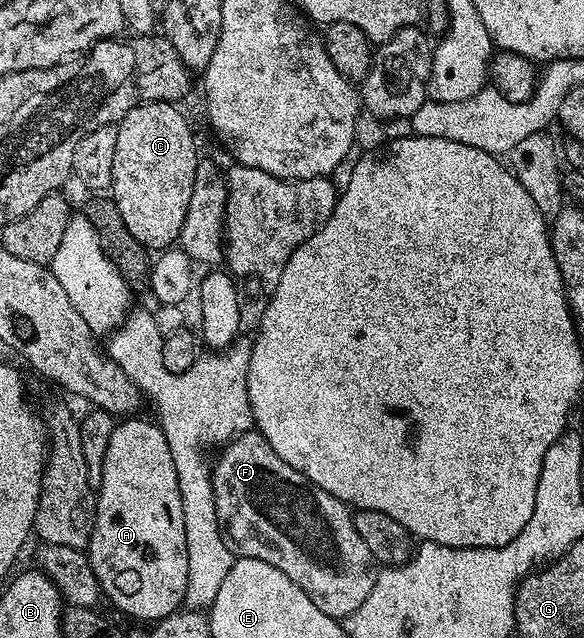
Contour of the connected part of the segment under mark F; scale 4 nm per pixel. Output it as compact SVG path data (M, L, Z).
M256 429L244 431L242 435L229 440L220 448L220 451L221 456L218 457L217 464L215 461L211 467L215 512L218 513L218 521L229 547L240 558L267 561L267 565L275 565L275 569L279 569L279 573L287 573L287 577L291 577L291 581L295 581L295 585L299 585L299 589L303 589L303 593L307 593L307 597L311 597L311 601L315 601L315 605L319 605L319 609L323 609L323 613L327 613L332 619L344 621L348 615L355 613L355 609L359 609L359 605L363 605L363 601L367 601L367 593L371 593L379 571L375 566L374 559L371 557L371 549L367 549L367 544L355 531L355 525L353 524L354 512L350 510L347 504L339 501L331 493L319 489L319 485L312 483L303 472L291 469L291 465L287 465L287 461L283 461L283 457L279 457L279 453L275 453L275 449L271 449L271 445Z

